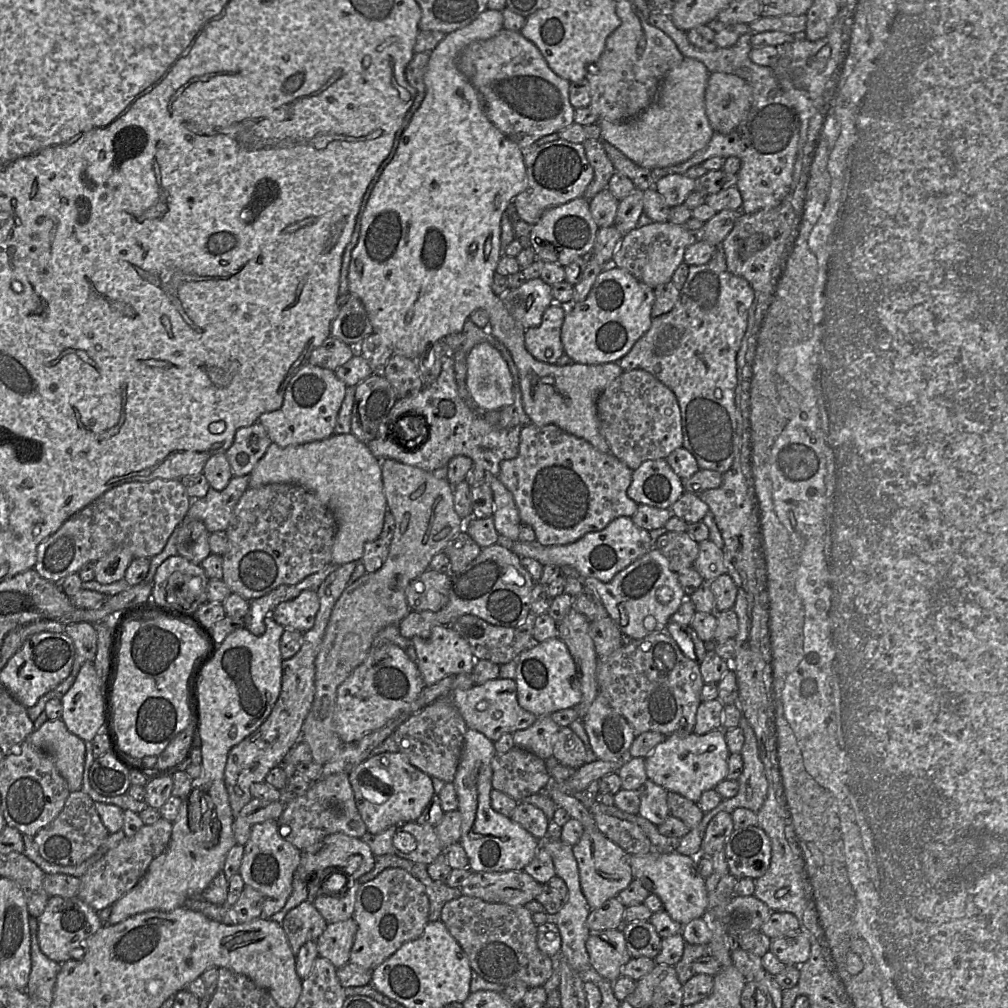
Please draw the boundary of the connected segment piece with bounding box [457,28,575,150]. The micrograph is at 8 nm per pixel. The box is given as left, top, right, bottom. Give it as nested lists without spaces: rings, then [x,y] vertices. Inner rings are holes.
[[[503,28],[490,39],[470,43],[460,53],[457,65],[478,91],[488,119],[522,150],[527,150],[541,137],[558,133],[574,123],[575,109],[569,100],[570,82],[549,67],[538,47],[521,32]]]

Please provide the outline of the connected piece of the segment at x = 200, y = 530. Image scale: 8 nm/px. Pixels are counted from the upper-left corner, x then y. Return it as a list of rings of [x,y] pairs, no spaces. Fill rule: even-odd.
[[[198,520],[182,522],[178,526],[177,552],[194,564],[201,564],[210,554],[210,533]]]

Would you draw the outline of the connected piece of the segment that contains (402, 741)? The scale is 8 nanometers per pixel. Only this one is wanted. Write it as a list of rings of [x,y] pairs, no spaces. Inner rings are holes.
[[[473,674],[454,676],[451,691],[432,702],[416,713],[412,713],[396,730],[380,745],[374,748],[369,757],[385,752],[401,752],[405,754],[413,766],[430,777],[438,778],[445,783],[454,781],[460,762],[467,725],[457,707],[452,701],[452,691],[455,689],[470,689],[474,685]]]

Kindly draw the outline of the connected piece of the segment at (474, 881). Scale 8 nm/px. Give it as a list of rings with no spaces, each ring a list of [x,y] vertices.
[[[524,870],[508,872],[472,872],[459,888],[463,895],[486,902],[524,906],[542,890],[542,884]]]

